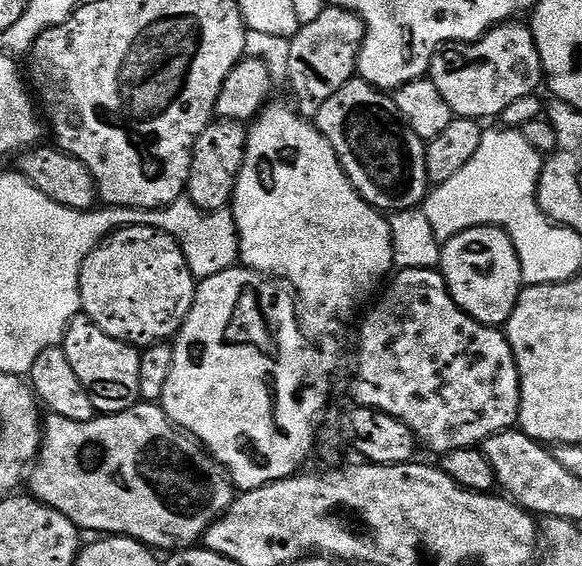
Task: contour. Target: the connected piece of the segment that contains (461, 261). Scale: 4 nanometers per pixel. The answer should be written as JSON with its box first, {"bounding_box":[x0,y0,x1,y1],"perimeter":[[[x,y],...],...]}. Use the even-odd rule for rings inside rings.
{"bounding_box":[440,225,524,327],"perimeter":[[[494,225],[472,227],[445,242],[440,272],[455,303],[472,319],[495,327],[505,326],[524,288],[516,247],[510,236]]]}

